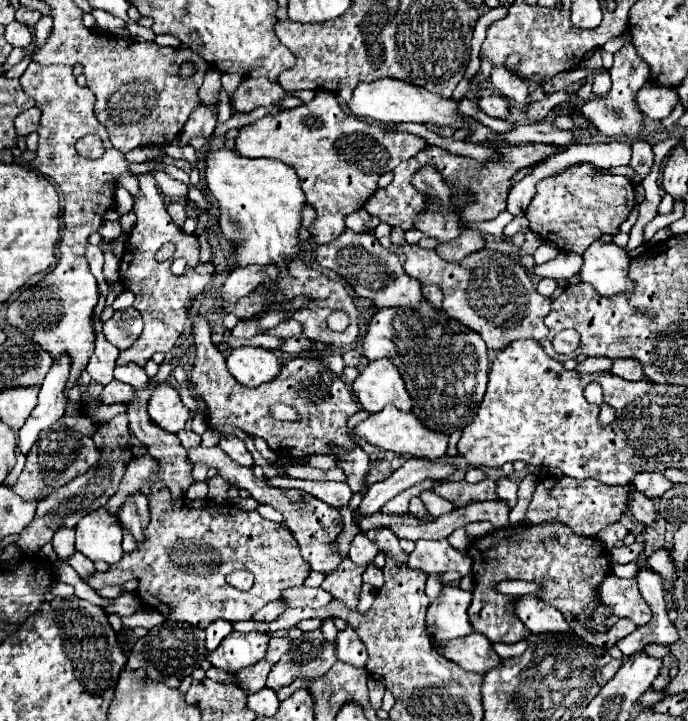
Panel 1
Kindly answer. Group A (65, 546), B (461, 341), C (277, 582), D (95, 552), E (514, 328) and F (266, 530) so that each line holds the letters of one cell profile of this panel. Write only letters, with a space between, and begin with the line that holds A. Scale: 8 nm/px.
A
B
C F
D
E

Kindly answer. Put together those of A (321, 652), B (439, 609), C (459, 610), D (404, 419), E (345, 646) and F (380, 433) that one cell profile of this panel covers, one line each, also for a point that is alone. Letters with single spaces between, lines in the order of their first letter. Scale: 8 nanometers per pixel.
A
B C
D F
E

